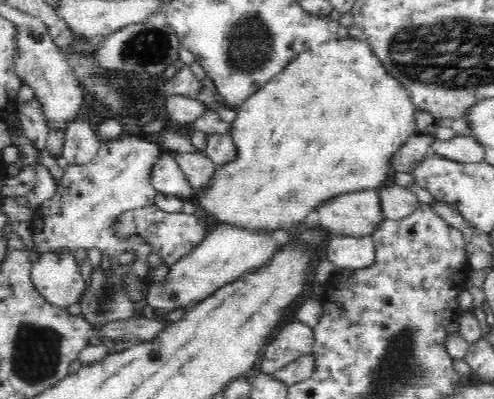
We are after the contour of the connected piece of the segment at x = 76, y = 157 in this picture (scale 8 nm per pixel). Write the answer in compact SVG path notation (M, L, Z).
M74 120L65 129L61 156L69 164L84 165L94 159L101 142L92 124L84 120Z

